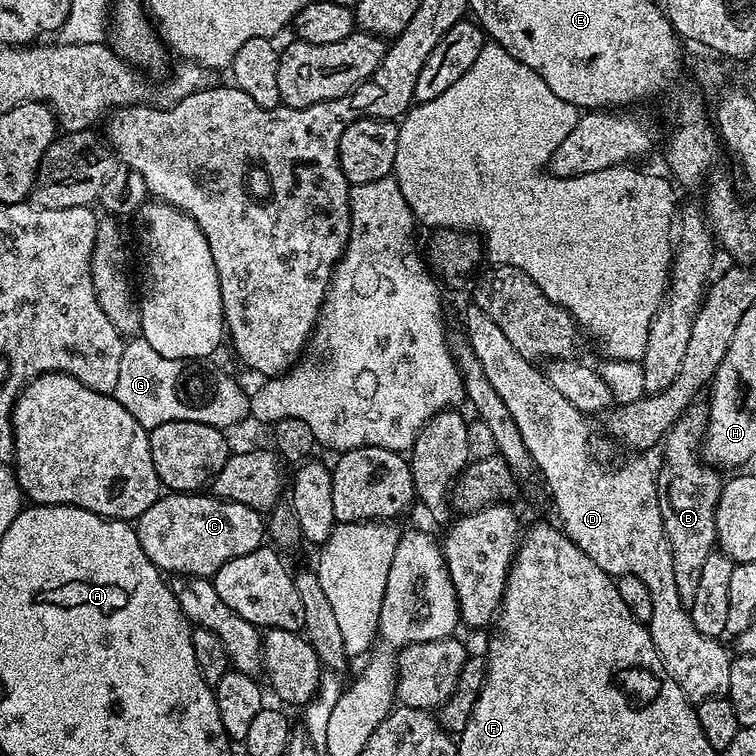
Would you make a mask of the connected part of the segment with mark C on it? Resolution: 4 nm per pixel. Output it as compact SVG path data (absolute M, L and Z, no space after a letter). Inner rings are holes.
M211 494L161 495L154 506L135 521L134 527L142 550L146 550L146 558L161 572L178 576L211 578L230 558L242 558L242 554L250 554L266 540L266 520L261 513Z

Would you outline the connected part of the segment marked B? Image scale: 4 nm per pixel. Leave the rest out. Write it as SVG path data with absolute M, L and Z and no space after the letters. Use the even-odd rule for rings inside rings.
M695 402L684 411L674 422L674 426L664 435L664 461L660 464L660 472L655 473L656 489L658 490L658 510L662 514L662 526L666 534L666 542L670 546L670 562L674 566L674 583L678 586L678 598L686 606L691 606L698 591L698 581L702 575L702 565L706 558L717 547L716 543L716 507L720 497L722 476L710 464L702 459L702 433L708 422L708 410L703 403Z

